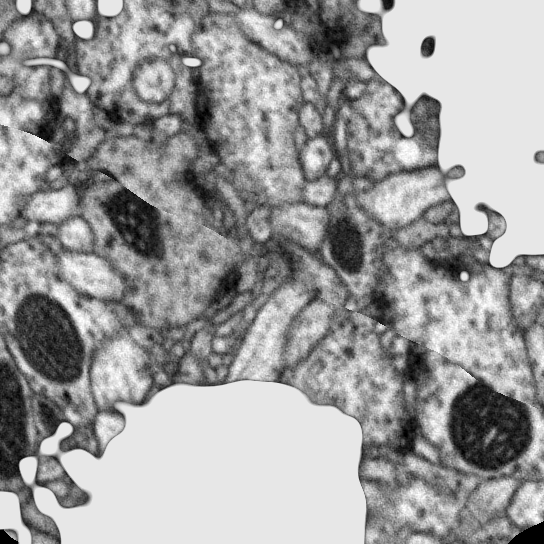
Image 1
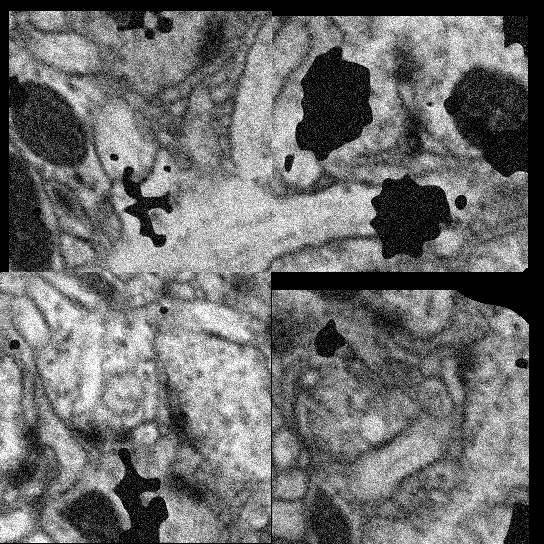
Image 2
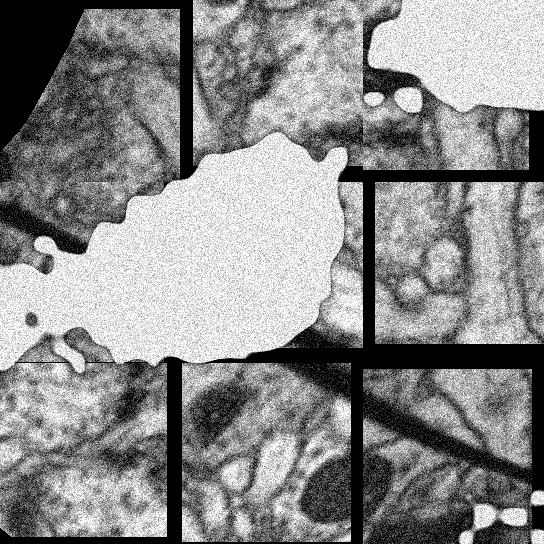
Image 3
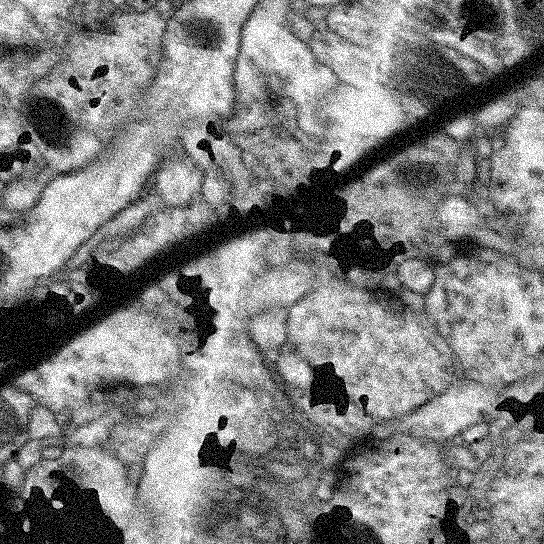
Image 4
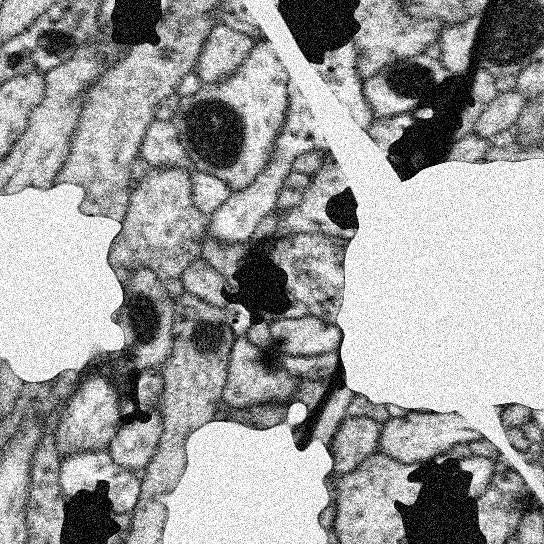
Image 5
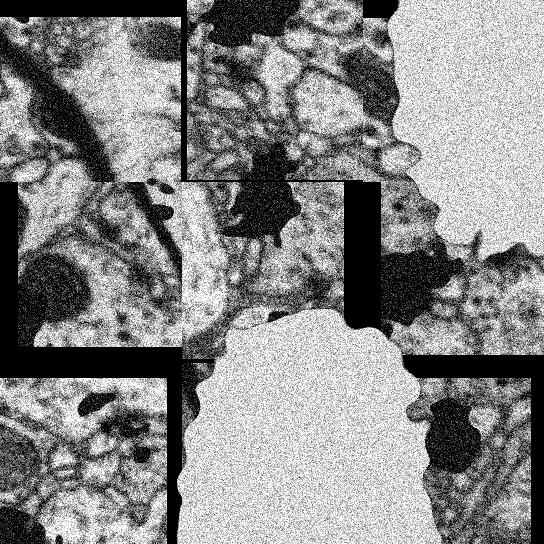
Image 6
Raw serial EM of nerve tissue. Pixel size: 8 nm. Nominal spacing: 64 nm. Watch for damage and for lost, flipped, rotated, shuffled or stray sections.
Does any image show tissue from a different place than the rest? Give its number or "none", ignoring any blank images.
5

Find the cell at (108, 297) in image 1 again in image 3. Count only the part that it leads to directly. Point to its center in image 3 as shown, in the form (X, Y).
(275, 460)

